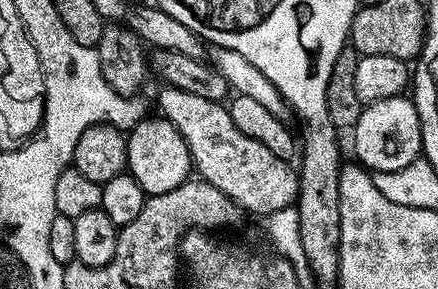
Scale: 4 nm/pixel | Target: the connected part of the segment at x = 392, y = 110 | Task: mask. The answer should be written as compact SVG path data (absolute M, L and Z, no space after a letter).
M409 96L393 97L371 101L365 106L360 119L354 124L354 153L367 170L387 173L400 171L408 163L419 160L422 152L420 119Z

